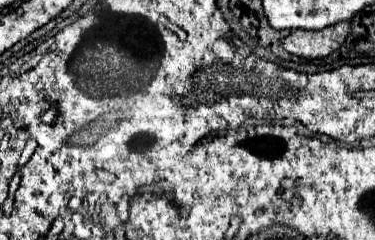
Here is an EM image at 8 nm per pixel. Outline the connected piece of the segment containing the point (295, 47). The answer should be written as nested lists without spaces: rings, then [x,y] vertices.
[[[337,23],[327,31],[293,31],[281,45],[293,55],[307,59],[321,59],[337,51],[351,31],[351,23]]]

